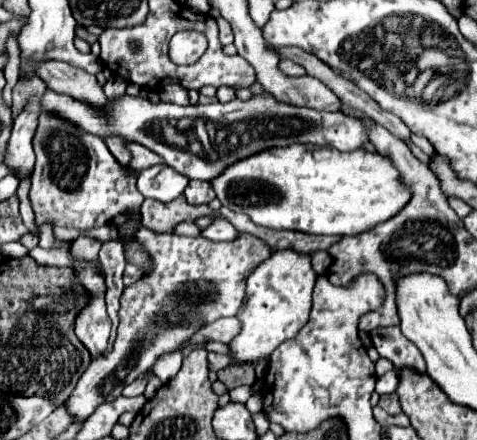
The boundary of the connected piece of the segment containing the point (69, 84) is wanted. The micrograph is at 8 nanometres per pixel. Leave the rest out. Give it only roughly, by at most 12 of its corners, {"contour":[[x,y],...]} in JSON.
{"contour":[[61,61],[37,75],[55,93],[103,109],[109,99],[95,75]]}

